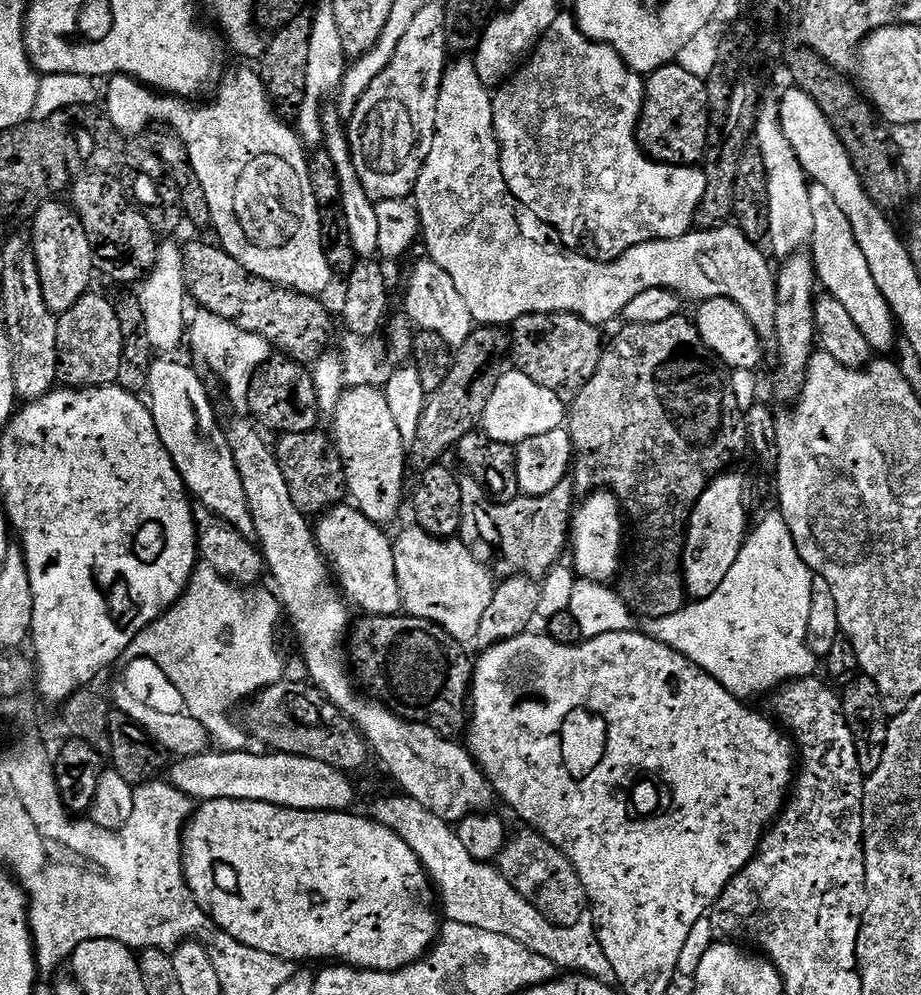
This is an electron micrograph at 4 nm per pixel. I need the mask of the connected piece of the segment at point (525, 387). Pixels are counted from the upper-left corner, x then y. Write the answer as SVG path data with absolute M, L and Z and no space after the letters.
M515 370L505 371L502 378L498 378L498 386L494 386L494 395L491 396L489 404L486 406L486 414L482 421L482 431L494 442L502 442L518 446L530 438L538 438L538 434L550 434L550 430L558 430L566 420L565 401L546 386L538 386L534 378L526 378L526 374Z

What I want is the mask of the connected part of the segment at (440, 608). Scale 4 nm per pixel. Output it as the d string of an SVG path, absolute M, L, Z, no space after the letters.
M418 526L411 527L406 529L400 537L397 535L392 545L394 570L400 587L400 603L403 611L407 615L417 616L442 626L455 640L475 641L478 626L482 626L482 618L486 615L492 596L496 592L497 581L489 565L478 562L478 558L474 558L472 551L459 538L434 538Z

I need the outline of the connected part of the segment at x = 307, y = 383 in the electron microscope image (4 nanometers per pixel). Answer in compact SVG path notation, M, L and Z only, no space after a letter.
M273 355L257 370L256 377L250 382L247 411L252 412L251 419L257 425L265 424L276 434L313 431L319 425L316 423L322 419L322 413L311 371L287 355Z

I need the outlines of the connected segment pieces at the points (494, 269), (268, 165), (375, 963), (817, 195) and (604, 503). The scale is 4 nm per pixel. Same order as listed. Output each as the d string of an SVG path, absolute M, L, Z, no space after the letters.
M457 55L455 59L449 63L448 67L444 70L442 86L438 94L438 114L436 115L434 142L430 146L430 154L426 154L426 162L418 174L414 189L414 205L417 214L420 216L422 244L428 247L428 252L426 252L427 259L436 263L443 270L446 270L446 273L450 274L451 280L455 283L455 289L462 294L462 299L466 302L467 309L470 310L470 314L473 315L477 325L511 326L515 320L522 318L526 314L538 314L539 312L569 312L575 316L581 316L581 318L591 324L605 326L604 324L610 323L615 316L619 317L626 310L626 306L630 306L630 301L632 301L633 298L638 298L638 294L642 294L642 290L658 290L659 288L665 288L666 290L675 292L677 296L683 298L685 301L696 300L695 302L703 302L710 298L718 298L719 296L726 298L730 302L737 304L742 310L742 314L746 314L746 318L750 318L750 322L754 326L756 333L759 334L761 341L775 341L777 273L774 271L774 268L768 265L769 257L767 255L764 257L763 254L756 249L759 247L757 247L753 241L749 240L746 234L742 234L739 228L735 226L712 226L707 230L693 230L687 232L685 236L679 236L673 240L651 240L650 242L639 244L630 250L626 250L626 254L622 254L617 260L610 260L607 262L597 260L587 254L581 254L579 251L565 248L560 242L559 234L556 233L549 224L542 222L542 218L535 216L525 204L518 202L518 198L514 198L510 186L506 186L504 175L502 174L502 162L500 161L500 144L496 140L496 131L494 130L492 97L493 93L482 82L482 78L478 78L476 61L471 55Z
M238 69L233 76L225 78L216 101L202 108L195 108L192 105L195 103L149 90L130 76L115 75L107 84L108 92L106 88L102 96L102 108L121 134L140 136L153 126L167 126L178 138L182 138L190 154L190 166L194 174L198 174L198 182L202 182L206 202L210 206L211 227L216 228L220 235L219 247L242 262L242 266L246 266L246 270L258 278L266 278L281 284L283 288L293 288L303 296L319 297L324 294L320 292L331 286L334 273L330 262L326 262L322 246L322 208L314 198L314 186L310 186L310 156L307 156L306 145L295 127L291 123L283 124L275 116L277 113L273 101L259 71Z
M205 800L195 809L192 819L188 821L182 833L184 837L184 877L197 904L208 913L213 925L230 938L242 942L242 946L250 946L254 950L274 954L289 962L336 961L349 968L397 972L424 959L433 945L437 943L442 927L442 916L438 911L438 896L434 891L432 881L428 879L428 873L424 871L422 862L414 854L414 850L410 850L410 846L406 846L406 842L402 842L402 838L398 838L398 834L394 834L394 830L386 830L386 826L374 822L367 815L355 816L354 813L355 811L352 810L303 812L249 800Z
M809 183L810 210L814 210L814 230L810 241L810 255L816 263L816 275L823 291L846 306L850 318L854 318L858 330L862 330L866 342L870 342L873 353L888 354L898 344L898 325L892 316L882 290L874 286L874 274L862 254L862 246L854 238L854 230L842 214L842 206L834 202L830 190L821 184Z
M596 490L584 505L575 509L570 525L570 563L579 579L608 582L621 571L620 547L624 544L624 524L619 500L607 490Z

